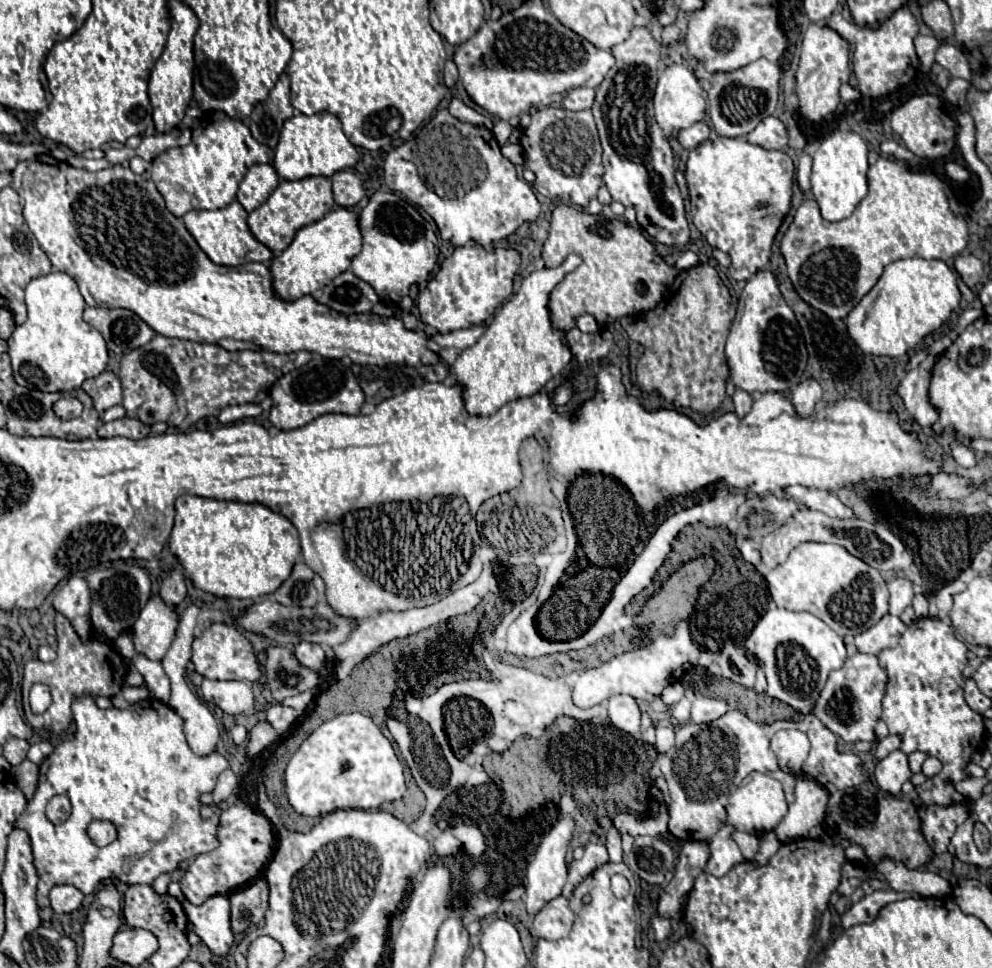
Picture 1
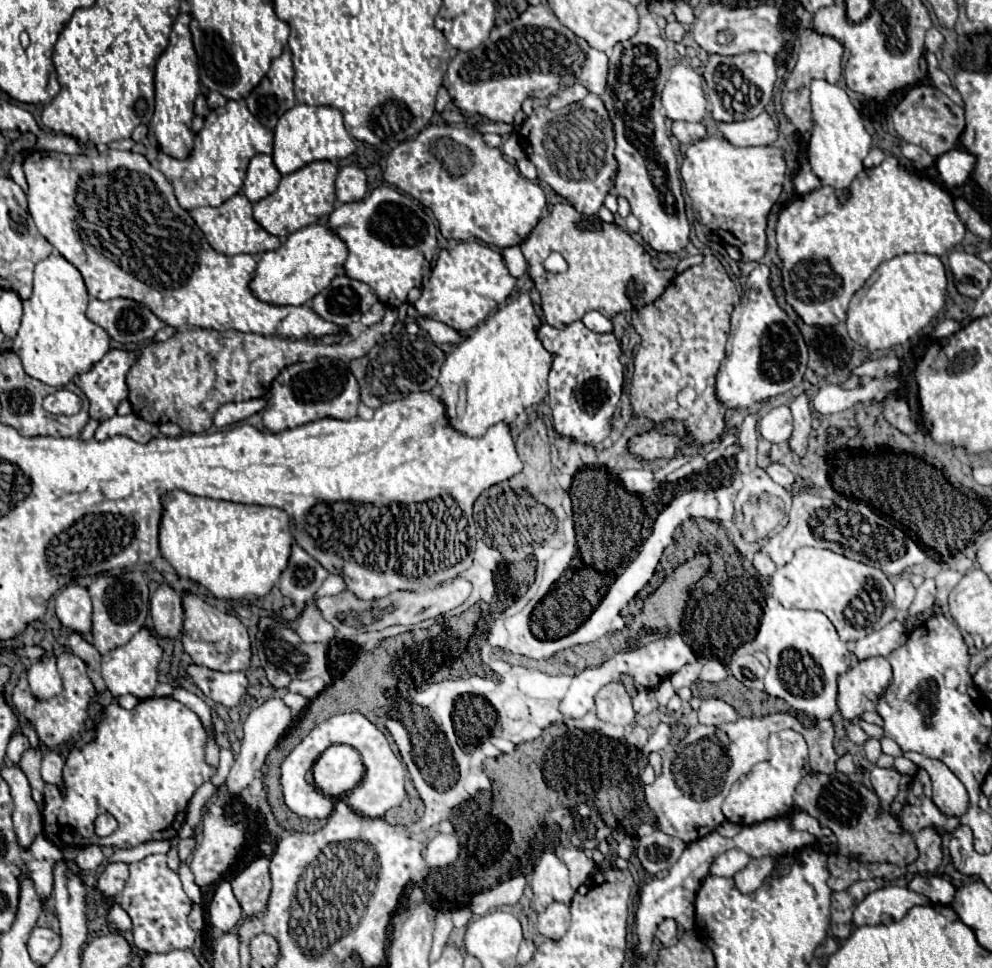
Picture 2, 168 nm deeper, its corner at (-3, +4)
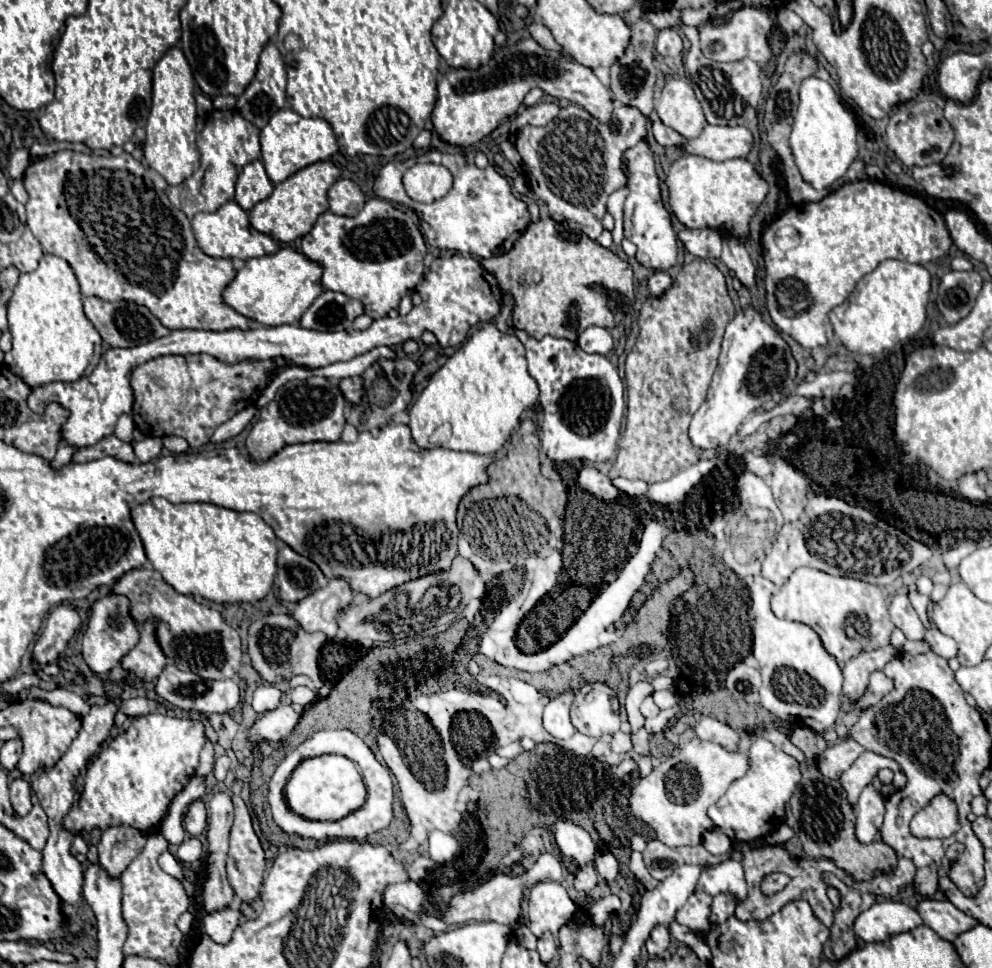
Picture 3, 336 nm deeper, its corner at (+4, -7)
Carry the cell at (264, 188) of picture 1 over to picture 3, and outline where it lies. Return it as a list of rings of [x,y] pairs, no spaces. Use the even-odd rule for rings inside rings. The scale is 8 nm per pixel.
[[[260,160],[246,164],[236,182],[236,202],[244,210],[252,210],[260,200],[266,200],[274,190],[274,184],[266,176],[266,170]]]

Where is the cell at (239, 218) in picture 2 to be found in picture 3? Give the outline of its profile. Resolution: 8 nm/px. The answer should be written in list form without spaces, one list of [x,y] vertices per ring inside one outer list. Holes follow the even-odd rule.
[[[234,200],[226,202],[212,214],[196,214],[192,218],[192,230],[196,236],[198,246],[214,258],[240,258],[240,260],[250,260],[250,258],[260,258],[264,254],[274,254],[278,252],[278,242],[272,240],[268,234],[262,234],[250,226],[248,212],[242,210]]]

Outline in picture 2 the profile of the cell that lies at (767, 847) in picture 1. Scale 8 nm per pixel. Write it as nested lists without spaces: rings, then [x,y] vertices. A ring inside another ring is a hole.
[[[759,857],[759,859],[751,859],[749,865],[739,871],[733,879],[735,885],[741,893],[751,893],[755,889],[759,889],[759,885],[763,883],[763,879],[773,871],[775,867],[775,857]]]

